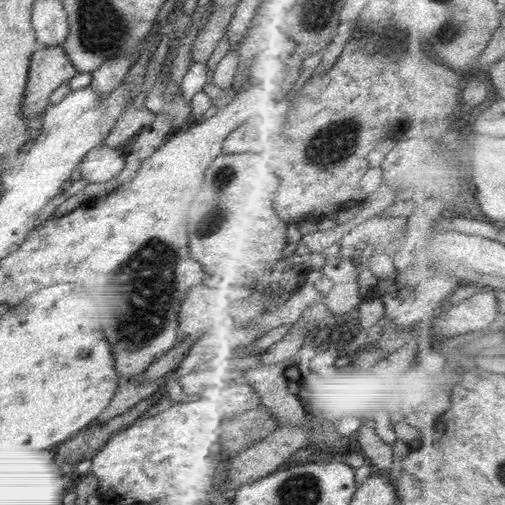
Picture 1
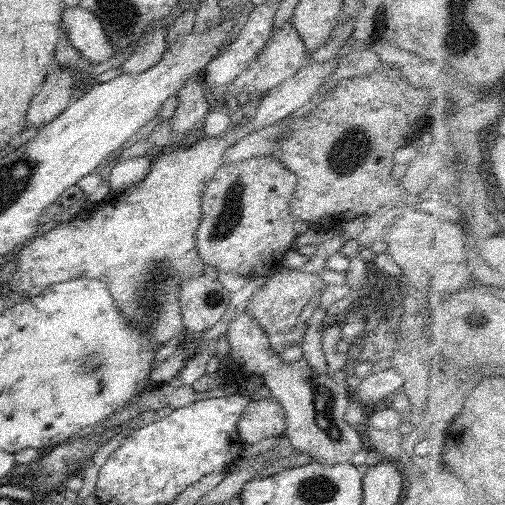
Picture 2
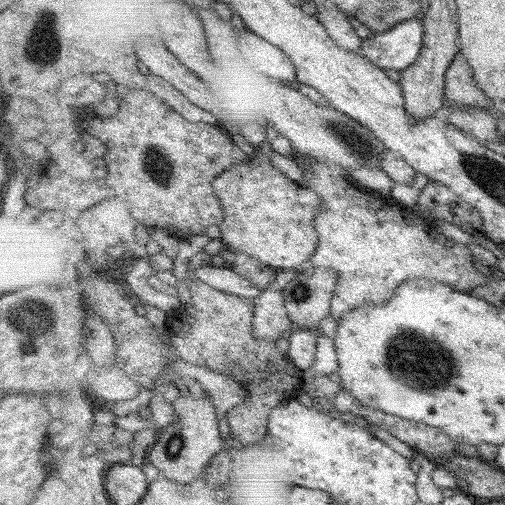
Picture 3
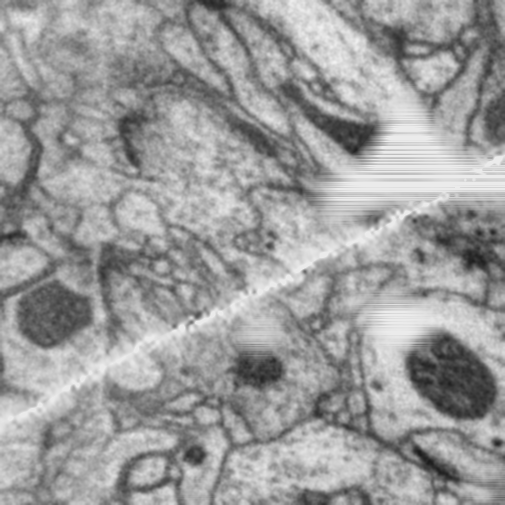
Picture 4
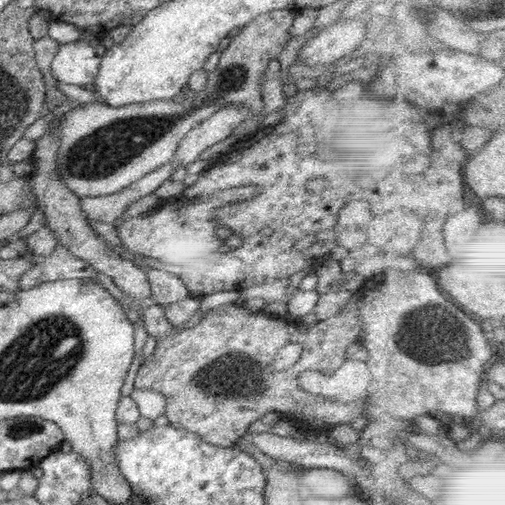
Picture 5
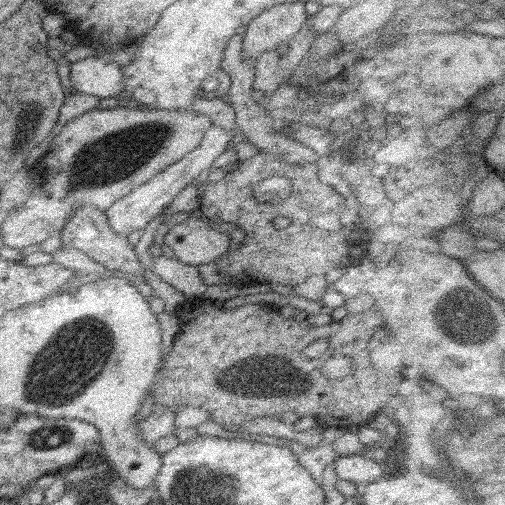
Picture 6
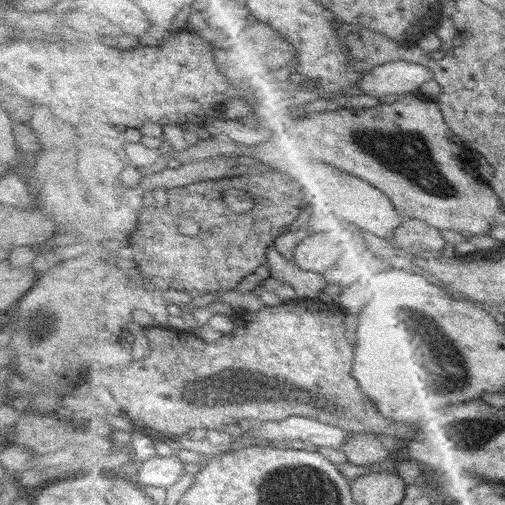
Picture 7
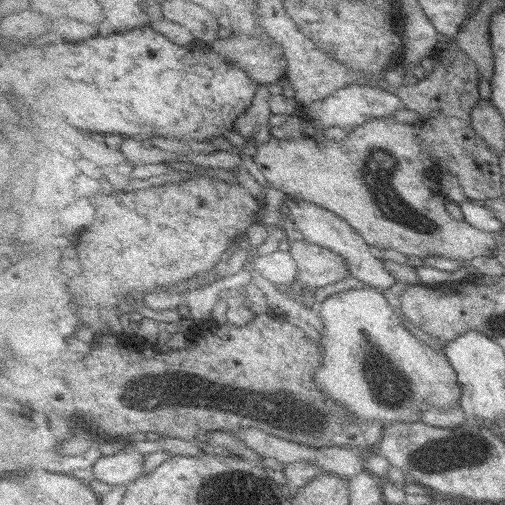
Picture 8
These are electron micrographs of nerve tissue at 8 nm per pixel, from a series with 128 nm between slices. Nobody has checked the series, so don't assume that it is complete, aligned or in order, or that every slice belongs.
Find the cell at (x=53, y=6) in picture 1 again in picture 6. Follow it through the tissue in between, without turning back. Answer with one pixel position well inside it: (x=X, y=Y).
(x=95, y=77)

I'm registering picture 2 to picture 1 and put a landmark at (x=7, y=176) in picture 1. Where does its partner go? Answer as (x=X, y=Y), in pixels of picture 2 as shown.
(x=24, y=171)

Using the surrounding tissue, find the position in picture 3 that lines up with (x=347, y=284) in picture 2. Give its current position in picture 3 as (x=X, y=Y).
(x=160, y=291)

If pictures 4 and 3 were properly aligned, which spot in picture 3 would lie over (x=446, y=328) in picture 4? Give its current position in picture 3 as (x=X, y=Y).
(x=413, y=314)

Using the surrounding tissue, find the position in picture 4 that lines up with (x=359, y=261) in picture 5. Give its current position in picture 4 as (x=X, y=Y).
(x=128, y=249)

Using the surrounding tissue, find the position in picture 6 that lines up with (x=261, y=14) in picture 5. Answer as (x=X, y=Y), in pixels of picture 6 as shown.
(x=270, y=8)

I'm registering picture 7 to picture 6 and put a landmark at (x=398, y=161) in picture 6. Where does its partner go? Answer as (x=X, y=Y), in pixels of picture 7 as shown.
(x=109, y=167)

